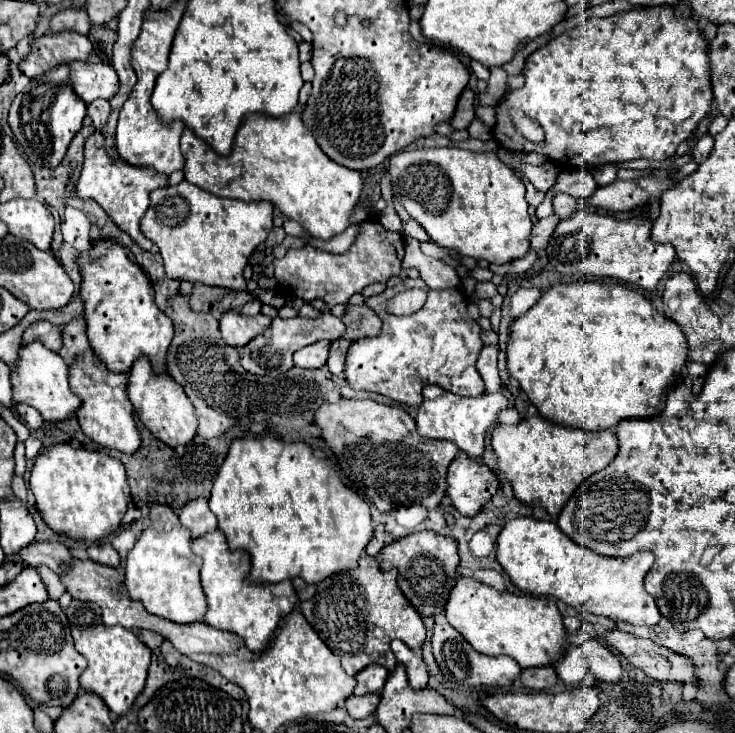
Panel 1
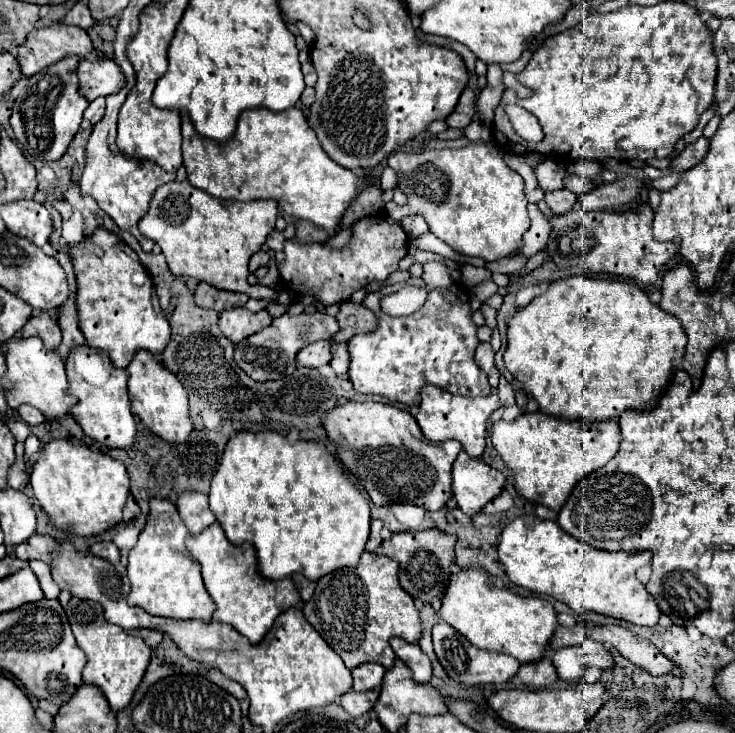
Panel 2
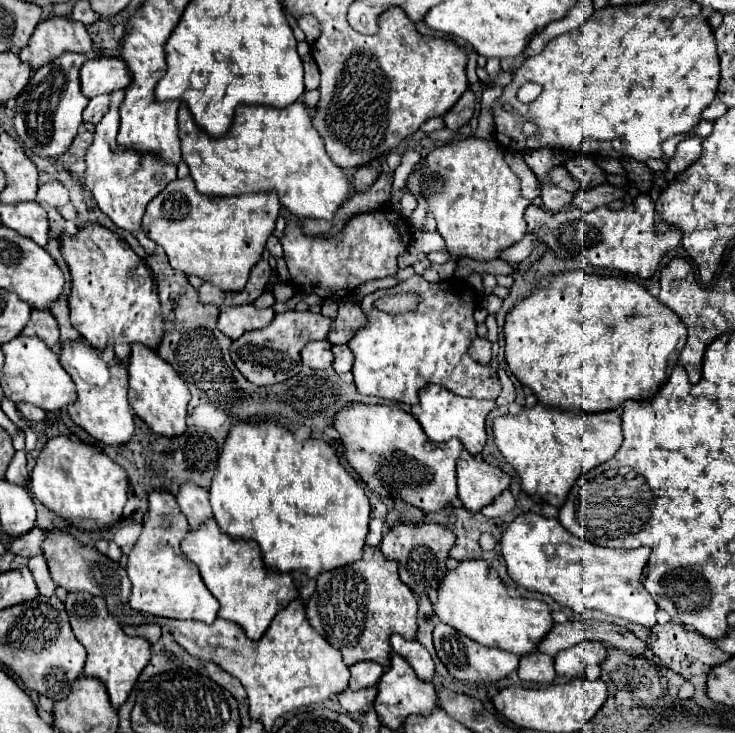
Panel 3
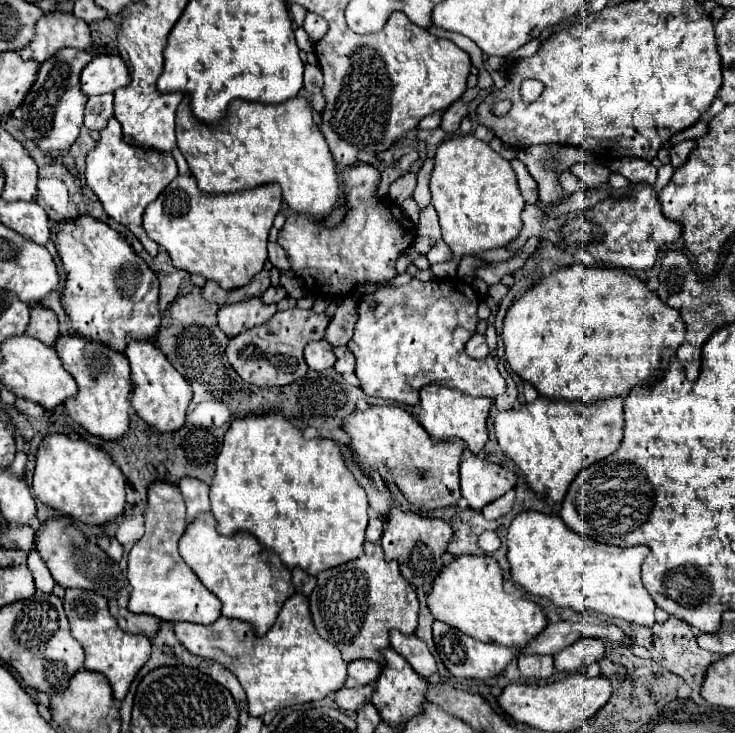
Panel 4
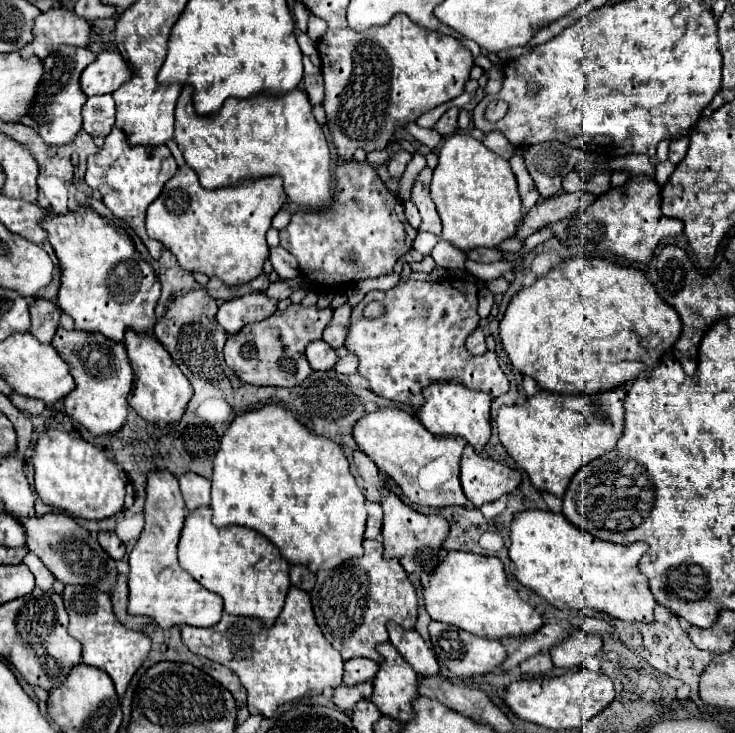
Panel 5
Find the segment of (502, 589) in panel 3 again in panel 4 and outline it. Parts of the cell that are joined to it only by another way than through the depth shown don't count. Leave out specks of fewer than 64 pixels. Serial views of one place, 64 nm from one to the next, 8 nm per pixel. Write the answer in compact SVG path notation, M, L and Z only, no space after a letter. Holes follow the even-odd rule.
M454 556L432 582L428 608L436 620L442 620L452 628L458 628L476 640L496 642L508 648L522 648L548 624L544 610L536 602L504 592L502 570L492 556Z

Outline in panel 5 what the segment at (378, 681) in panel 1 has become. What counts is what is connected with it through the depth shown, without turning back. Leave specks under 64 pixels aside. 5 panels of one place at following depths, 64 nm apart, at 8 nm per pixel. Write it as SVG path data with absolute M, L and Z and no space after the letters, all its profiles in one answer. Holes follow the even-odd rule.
M368 658L346 660L346 664L344 664L344 684L354 686L354 684L360 684L360 682L368 682L376 676L376 672L378 672L378 664L374 660L368 660Z

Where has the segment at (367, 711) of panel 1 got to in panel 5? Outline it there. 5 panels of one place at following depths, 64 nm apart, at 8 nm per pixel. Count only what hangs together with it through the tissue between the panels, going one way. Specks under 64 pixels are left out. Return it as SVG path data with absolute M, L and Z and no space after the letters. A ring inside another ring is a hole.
M364 682L364 684L356 684L356 686L346 686L346 684L340 684L336 690L334 690L334 696L332 696L332 702L340 708L340 710L352 710L354 704L362 698L370 698L372 696L372 682Z

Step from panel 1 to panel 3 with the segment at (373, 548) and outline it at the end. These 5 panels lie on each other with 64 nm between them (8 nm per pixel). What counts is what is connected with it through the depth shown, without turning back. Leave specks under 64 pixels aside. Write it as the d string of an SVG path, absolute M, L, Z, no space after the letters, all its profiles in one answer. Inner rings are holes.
M378 518L370 520L370 532L368 532L368 538L366 538L368 546L378 546L380 544L380 540L382 540L382 526L384 526L384 522L378 520Z

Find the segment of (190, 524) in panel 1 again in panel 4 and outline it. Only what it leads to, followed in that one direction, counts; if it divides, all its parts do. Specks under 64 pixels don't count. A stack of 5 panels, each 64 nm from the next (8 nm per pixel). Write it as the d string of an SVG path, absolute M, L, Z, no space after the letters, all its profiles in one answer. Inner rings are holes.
M186 476L184 480L180 480L180 490L186 502L186 510L188 510L188 520L194 520L196 514L200 512L208 512L210 510L210 500L208 500L208 484Z

